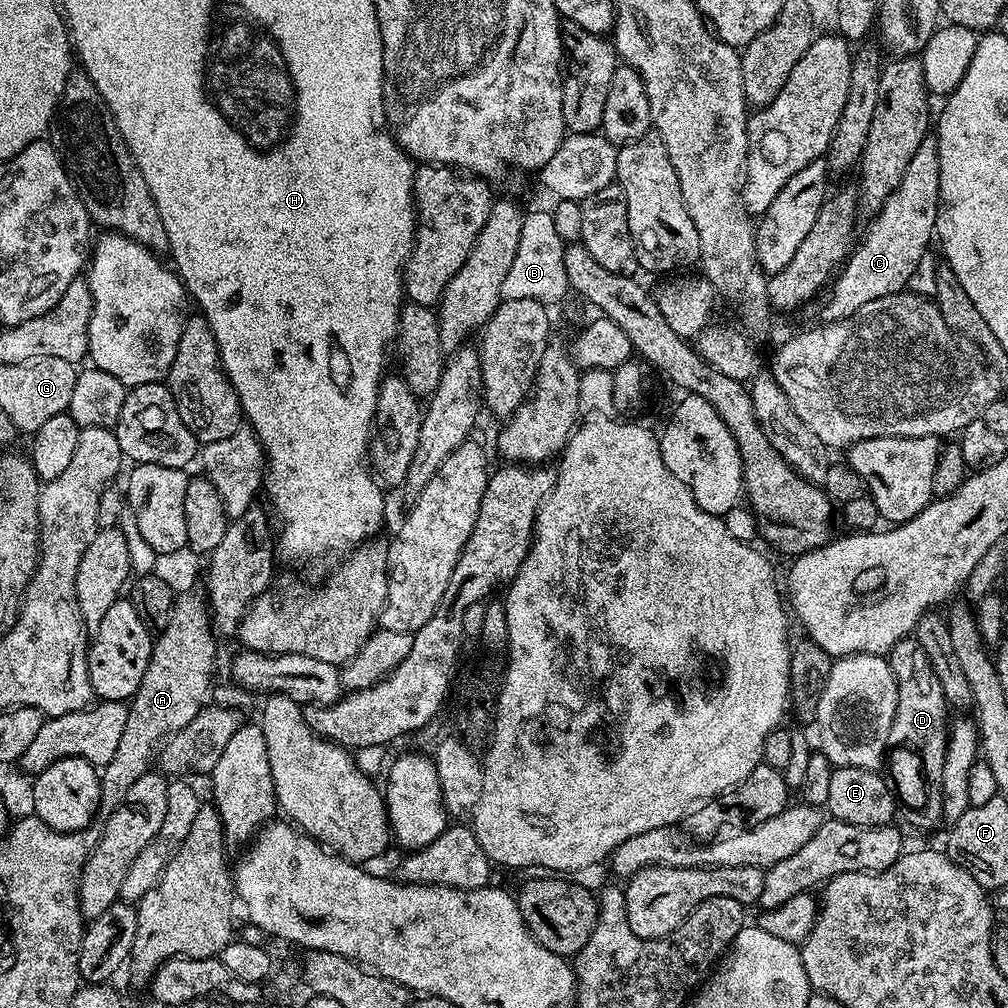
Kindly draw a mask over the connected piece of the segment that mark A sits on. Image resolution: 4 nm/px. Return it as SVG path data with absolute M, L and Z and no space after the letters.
M188 591L177 595L176 604L172 608L172 617L165 628L159 629L152 645L152 657L146 666L146 674L138 686L136 695L128 704L128 717L126 718L126 731L118 742L118 751L114 758L103 765L100 772L100 808L110 813L124 803L130 786L138 778L142 778L152 767L158 756L158 749L166 738L173 736L182 726L186 726L200 713L201 708L209 703L210 693L213 691L212 671L216 668L216 640L210 608L203 595L196 596L195 591Z

